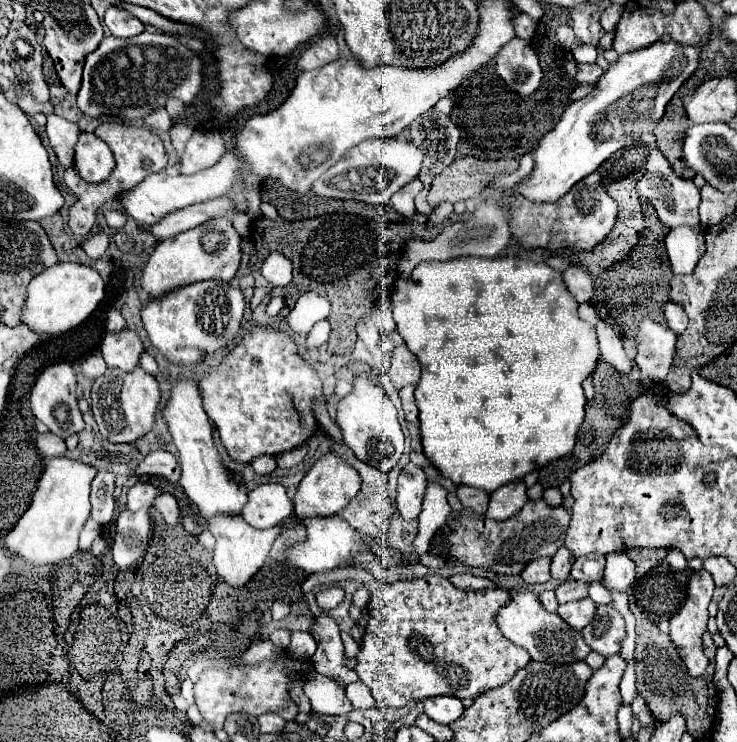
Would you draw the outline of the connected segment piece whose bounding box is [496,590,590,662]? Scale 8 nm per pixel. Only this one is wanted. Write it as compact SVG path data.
M512 590L512 600L504 604L504 608L500 608L496 622L500 624L500 632L514 644L522 646L534 660L578 662L590 654L590 648L578 630L570 628L558 614L544 612L542 604L538 602L538 594L526 590Z

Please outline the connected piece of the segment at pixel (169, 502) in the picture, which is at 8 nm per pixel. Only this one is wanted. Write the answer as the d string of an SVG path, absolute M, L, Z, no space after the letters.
M162 494L162 496L158 496L154 508L162 514L162 518L164 518L168 524L180 524L178 502L176 502L170 494Z

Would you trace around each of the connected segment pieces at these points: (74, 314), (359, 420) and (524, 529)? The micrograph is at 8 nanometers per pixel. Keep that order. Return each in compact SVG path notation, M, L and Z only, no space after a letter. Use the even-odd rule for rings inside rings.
M58 262L46 272L40 272L28 284L28 302L22 312L22 320L42 334L62 334L82 324L102 302L104 280L102 276L80 262Z
M358 376L354 380L352 392L338 402L336 424L342 432L342 440L346 446L366 464L380 464L388 458L388 472L398 464L404 452L404 434L398 422L398 414L388 394L380 388L378 378L374 376Z
M544 500L528 502L512 520L494 522L486 516L474 516L470 510L450 514L446 526L454 532L448 536L448 558L456 558L468 566L490 568L496 574L520 574L530 560L540 556L554 556L564 544L570 514L564 508L550 508Z

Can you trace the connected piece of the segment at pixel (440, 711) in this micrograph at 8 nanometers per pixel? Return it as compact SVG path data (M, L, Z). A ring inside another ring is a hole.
M432 696L422 700L422 704L424 704L424 712L440 724L450 724L464 712L462 702L454 696Z

